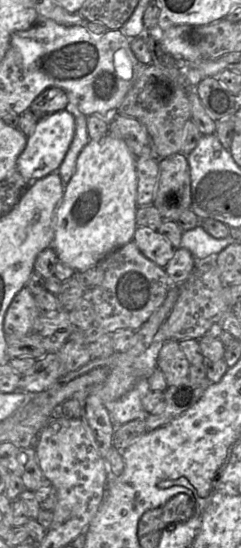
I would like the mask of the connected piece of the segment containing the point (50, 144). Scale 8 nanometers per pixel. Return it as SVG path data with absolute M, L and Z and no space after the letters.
M64 109L39 119L34 131L27 137L24 150L19 155L16 163L16 171L26 180L33 182L50 173L58 172L75 132L75 118L71 112Z

